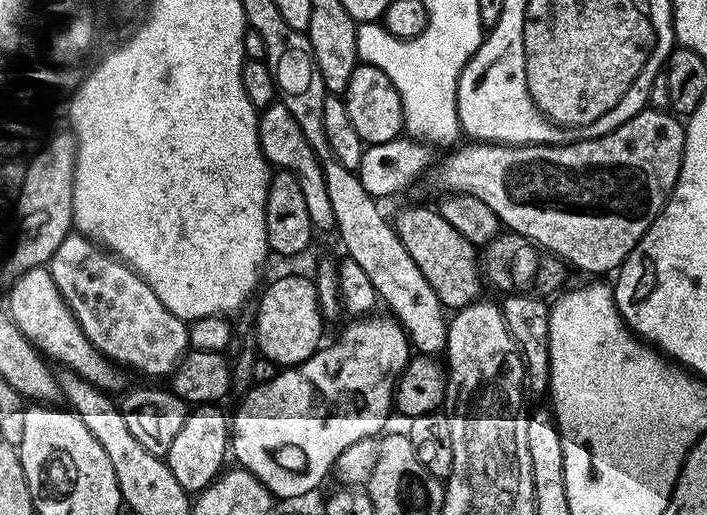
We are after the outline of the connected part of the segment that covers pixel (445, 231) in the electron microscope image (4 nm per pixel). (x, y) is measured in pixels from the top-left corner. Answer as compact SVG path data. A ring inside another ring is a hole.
M435 207L404 208L396 220L394 216L394 227L402 246L406 246L406 254L410 254L414 266L422 270L422 278L434 286L434 294L438 294L445 309L464 308L481 299L482 272L478 267L477 245L462 238L462 234L458 234Z

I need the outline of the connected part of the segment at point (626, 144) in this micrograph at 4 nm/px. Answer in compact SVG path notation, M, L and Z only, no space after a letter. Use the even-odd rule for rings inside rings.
M648 106L643 112L634 114L634 118L622 122L622 126L618 126L613 132L608 132L593 140L578 140L574 144L517 144L513 146L468 142L465 143L465 148L457 147L452 150L457 150L457 152L450 153L440 165L438 165L439 163L435 165L435 168L437 167L436 184L440 188L445 188L443 191L448 194L461 192L470 194L474 198L482 198L482 202L486 202L486 206L490 206L490 210L494 210L494 214L507 231L522 234L526 239L536 243L537 248L543 248L544 251L555 254L559 260L564 261L565 265L572 267L573 264L580 272L609 272L612 274L619 269L625 258L634 250L634 246L642 238L642 234L646 234L646 230L652 225L654 218L658 218L658 214L664 209L664 205L668 203L672 195L680 167L684 161L684 129L685 125L671 111Z

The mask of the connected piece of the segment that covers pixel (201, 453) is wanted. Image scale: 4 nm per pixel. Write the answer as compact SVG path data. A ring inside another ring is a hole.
M201 404L189 411L186 422L182 422L182 430L174 438L166 461L170 473L182 490L189 494L199 494L212 485L212 481L220 475L225 467L224 459L230 456L230 420L220 406Z

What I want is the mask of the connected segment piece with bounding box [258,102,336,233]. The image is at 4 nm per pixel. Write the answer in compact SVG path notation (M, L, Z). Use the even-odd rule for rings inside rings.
M273 102L259 113L258 138L262 154L268 159L273 169L294 174L298 178L298 187L302 189L302 199L306 201L306 211L310 213L313 229L332 232L335 229L334 210L330 207L330 198L326 195L326 178L320 165L320 159L314 154L310 142L298 130L298 122L294 122L294 114L286 110L286 106Z

